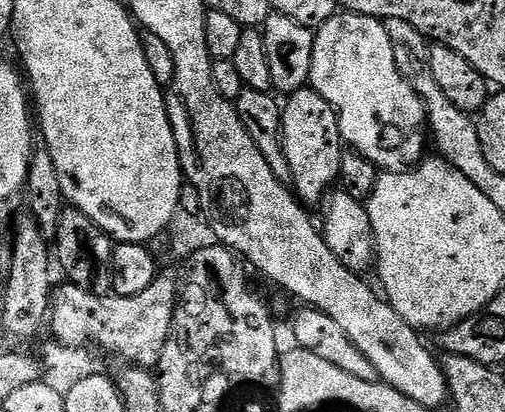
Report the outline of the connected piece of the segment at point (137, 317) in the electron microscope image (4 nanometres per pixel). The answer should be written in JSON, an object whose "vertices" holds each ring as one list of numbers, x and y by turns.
{"vertices":[[155,280,151,285,146,287,144,290,140,291,139,293,136,293,132,297,120,297,115,294,108,294,108,296,98,296,98,293,95,291,88,291,80,288,79,286,72,285,70,283,63,283,62,287,58,289,58,287,53,291,53,294,51,295,51,301,50,301,50,326,52,322,52,332,51,334,53,336,53,339,60,344,68,347,74,347,74,348,91,348,90,346,94,346,98,349,97,351,103,352,102,350,114,354,128,362,129,365,132,365,133,367,139,368,139,369,153,369,154,367,157,367,158,365,158,355,161,353,161,350,165,346,166,341,169,339,170,335,170,327,173,321,173,305,169,303,172,298,172,290,170,287,170,290,168,287,165,286,164,283,158,280]]}

